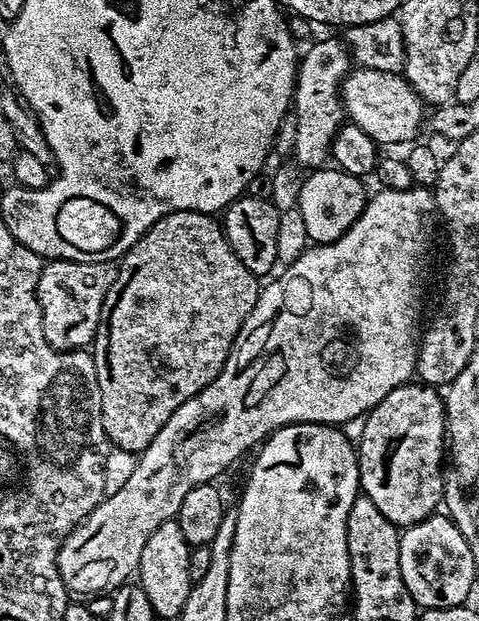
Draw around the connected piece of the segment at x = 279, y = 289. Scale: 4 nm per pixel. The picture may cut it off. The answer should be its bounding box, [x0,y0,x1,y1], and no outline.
[59,185,436,597]

